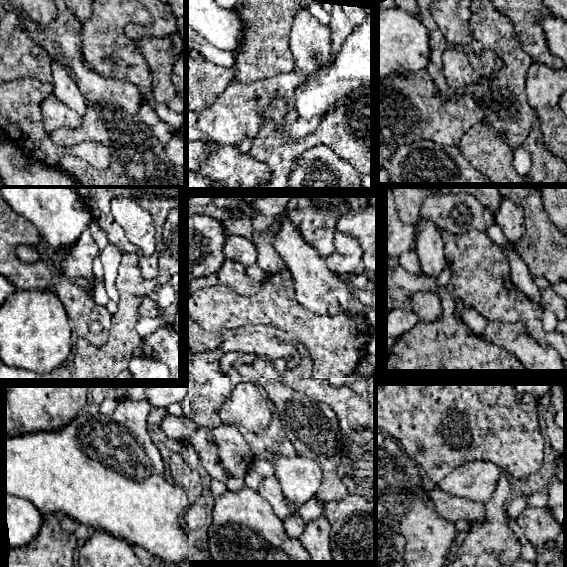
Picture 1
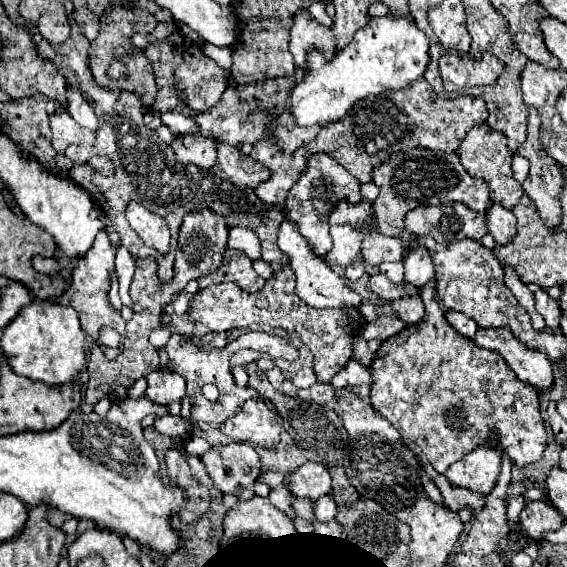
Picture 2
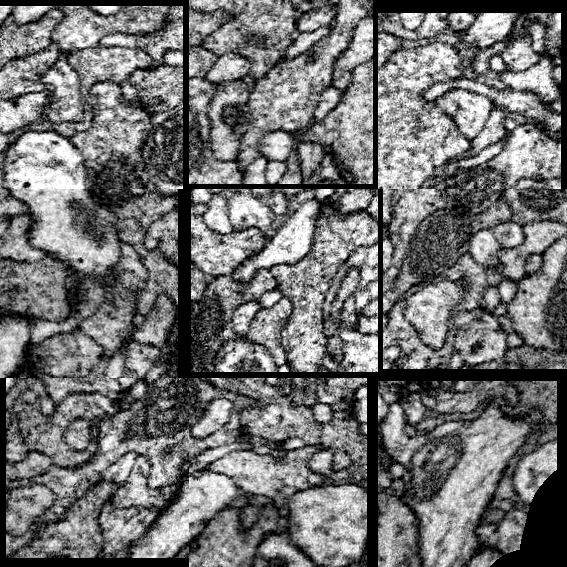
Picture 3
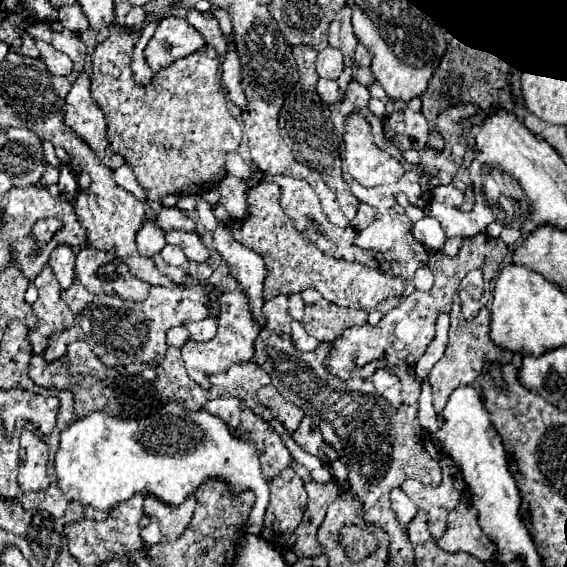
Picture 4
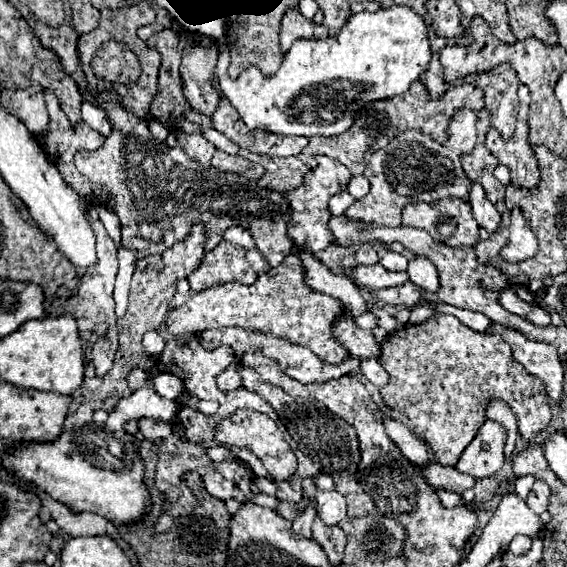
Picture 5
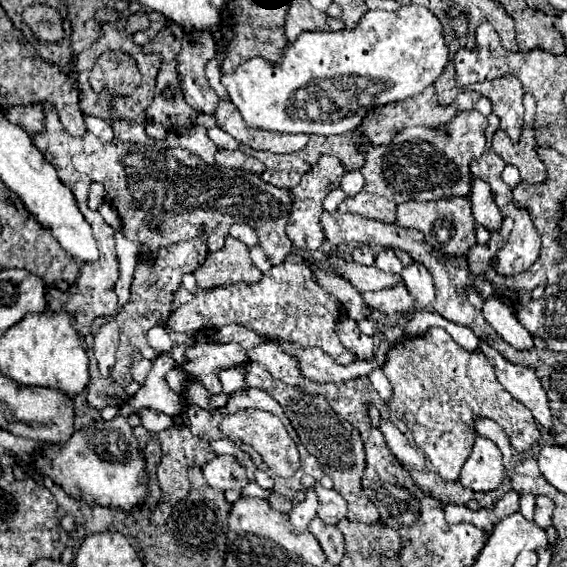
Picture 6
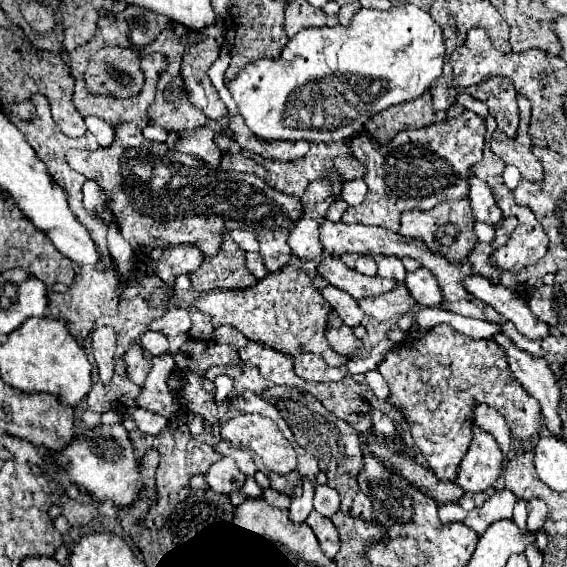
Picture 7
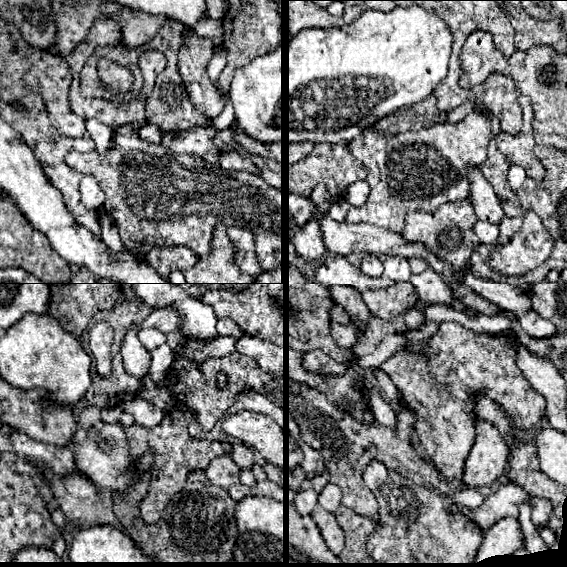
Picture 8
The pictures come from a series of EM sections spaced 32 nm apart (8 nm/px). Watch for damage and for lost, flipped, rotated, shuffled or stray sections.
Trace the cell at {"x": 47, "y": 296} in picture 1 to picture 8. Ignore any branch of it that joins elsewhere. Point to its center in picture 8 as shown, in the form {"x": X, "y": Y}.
{"x": 37, "y": 353}

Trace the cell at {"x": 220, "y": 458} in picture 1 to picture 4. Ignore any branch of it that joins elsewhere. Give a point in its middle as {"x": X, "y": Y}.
{"x": 405, "y": 128}

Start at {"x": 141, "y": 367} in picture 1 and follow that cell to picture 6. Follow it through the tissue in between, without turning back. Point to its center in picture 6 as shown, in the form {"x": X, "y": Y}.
{"x": 177, "y": 381}

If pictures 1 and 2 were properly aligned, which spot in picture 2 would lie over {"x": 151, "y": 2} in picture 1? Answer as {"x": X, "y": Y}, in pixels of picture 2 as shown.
{"x": 153, "y": 8}

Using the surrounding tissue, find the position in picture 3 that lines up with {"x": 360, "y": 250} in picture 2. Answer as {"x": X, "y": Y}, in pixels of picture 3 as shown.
{"x": 259, "y": 201}

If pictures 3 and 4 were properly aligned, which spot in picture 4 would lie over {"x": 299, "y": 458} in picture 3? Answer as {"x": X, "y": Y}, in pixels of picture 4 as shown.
{"x": 458, "y": 321}

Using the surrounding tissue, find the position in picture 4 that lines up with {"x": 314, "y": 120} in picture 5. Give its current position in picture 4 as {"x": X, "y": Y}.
{"x": 191, "y": 422}

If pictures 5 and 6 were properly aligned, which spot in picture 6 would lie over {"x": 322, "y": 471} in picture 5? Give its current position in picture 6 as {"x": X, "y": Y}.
{"x": 324, "y": 471}

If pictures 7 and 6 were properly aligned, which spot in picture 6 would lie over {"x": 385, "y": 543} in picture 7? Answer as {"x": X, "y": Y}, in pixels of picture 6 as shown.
{"x": 392, "y": 549}

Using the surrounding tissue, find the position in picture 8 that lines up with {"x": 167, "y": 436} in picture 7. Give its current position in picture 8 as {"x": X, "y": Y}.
{"x": 166, "y": 430}

